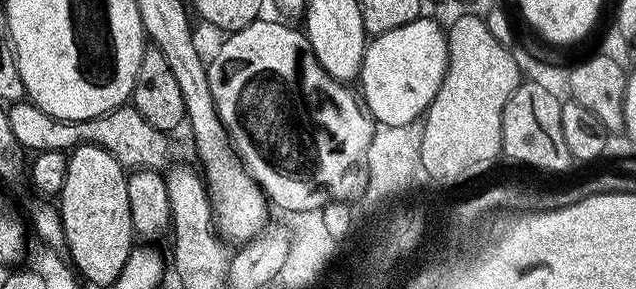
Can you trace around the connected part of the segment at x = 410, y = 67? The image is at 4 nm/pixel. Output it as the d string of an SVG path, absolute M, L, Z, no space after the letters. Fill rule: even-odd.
M431 16L417 17L403 26L372 37L366 43L357 79L366 111L378 125L403 127L417 122L441 89L448 65L448 35Z

